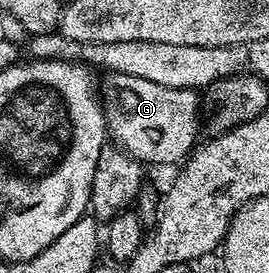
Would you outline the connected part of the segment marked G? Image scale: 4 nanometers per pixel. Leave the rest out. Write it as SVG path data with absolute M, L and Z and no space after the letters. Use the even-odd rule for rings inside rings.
M110 73L105 78L100 83L100 102L106 112L106 130L114 127L110 139L143 165L181 164L199 142L198 131L194 128L194 106L198 103L199 92L156 85L156 81L144 81L144 77Z

